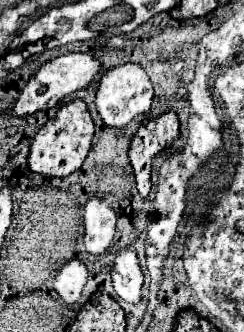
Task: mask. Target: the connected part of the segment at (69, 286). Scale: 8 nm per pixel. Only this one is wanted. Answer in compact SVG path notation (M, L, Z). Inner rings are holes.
M78 258L70 260L66 266L68 268L62 268L60 274L56 276L54 288L66 304L76 304L82 296L82 290L86 286L86 282L88 282L88 268Z

